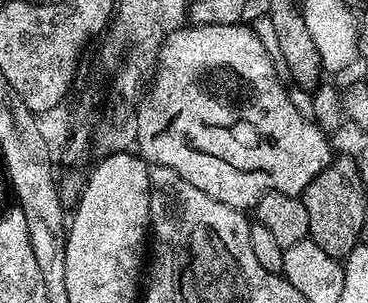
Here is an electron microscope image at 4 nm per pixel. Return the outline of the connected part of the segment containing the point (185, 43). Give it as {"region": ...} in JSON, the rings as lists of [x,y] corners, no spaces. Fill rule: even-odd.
{"region":[[[245,22],[233,23],[232,25],[187,25],[172,32],[162,40],[157,48],[158,64],[154,67],[154,84],[146,91],[146,96],[136,103],[136,118],[138,120],[138,137],[136,140],[136,151],[147,164],[155,167],[167,167],[176,169],[184,181],[189,181],[191,185],[196,185],[200,193],[208,193],[208,197],[216,197],[229,207],[239,209],[257,208],[260,197],[275,191],[285,195],[301,196],[302,190],[309,185],[324,168],[330,164],[332,152],[327,132],[314,122],[314,120],[298,112],[296,104],[290,100],[290,95],[286,92],[286,87],[282,84],[282,79],[278,76],[278,71],[274,68],[275,56],[271,48],[266,48],[262,44],[262,39],[253,31],[254,27]]]}

